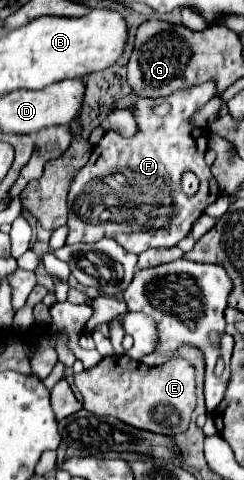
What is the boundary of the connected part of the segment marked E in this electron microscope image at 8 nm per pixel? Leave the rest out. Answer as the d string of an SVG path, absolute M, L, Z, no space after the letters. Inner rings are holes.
M127 355L101 359L93 369L75 375L75 387L83 395L83 407L95 415L111 415L135 429L179 435L189 429L197 405L195 367L185 359L169 361L161 367L149 367Z

